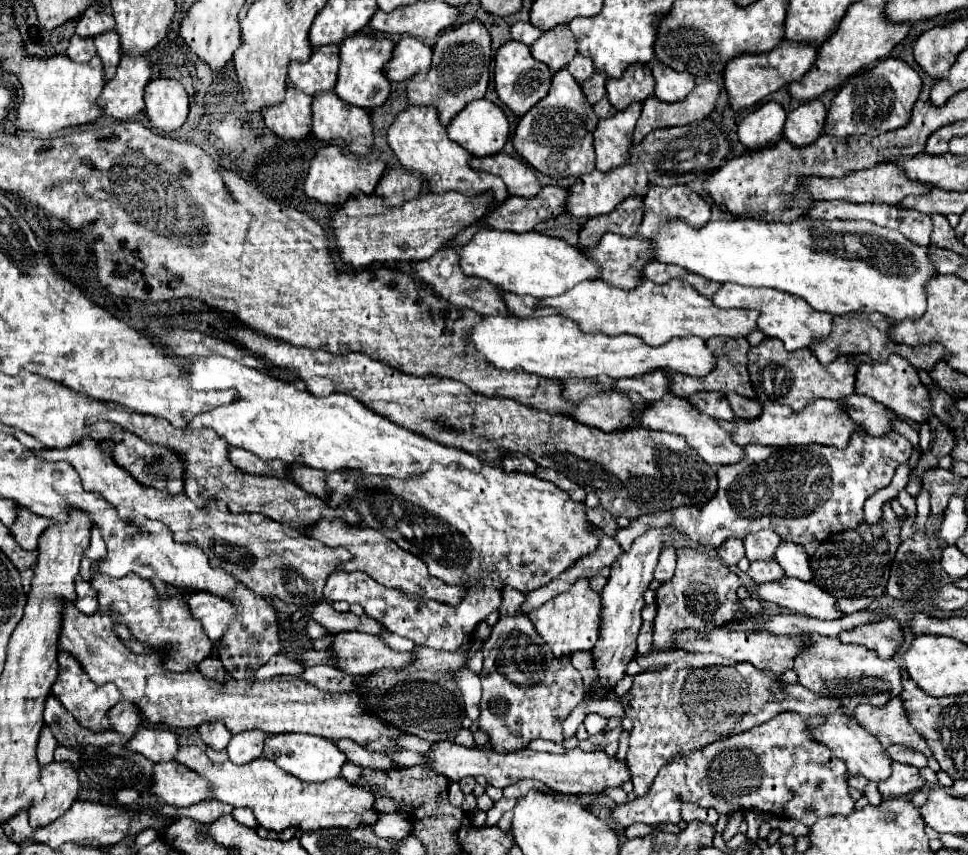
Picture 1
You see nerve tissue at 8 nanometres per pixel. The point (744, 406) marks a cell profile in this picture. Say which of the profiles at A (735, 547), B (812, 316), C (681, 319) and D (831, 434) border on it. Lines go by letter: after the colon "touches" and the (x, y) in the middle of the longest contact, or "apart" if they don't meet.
A: apart
B: apart
C: apart
D: touches (753, 418)

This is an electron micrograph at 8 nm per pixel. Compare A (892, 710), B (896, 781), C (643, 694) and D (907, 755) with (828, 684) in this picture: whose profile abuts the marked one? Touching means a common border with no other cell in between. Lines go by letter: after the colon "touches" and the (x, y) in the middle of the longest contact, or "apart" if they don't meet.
A: touches (876, 706)
B: apart
C: touches (826, 694)
D: apart

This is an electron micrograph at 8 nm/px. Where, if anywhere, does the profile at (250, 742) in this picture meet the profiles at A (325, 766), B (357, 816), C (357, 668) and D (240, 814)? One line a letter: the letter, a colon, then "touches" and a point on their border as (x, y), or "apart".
A: touches (263, 744)
B: touches (244, 763)
C: apart
D: apart

